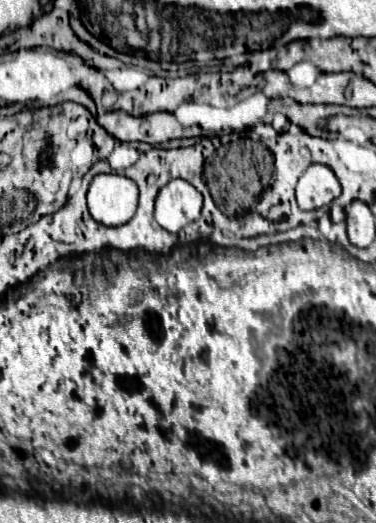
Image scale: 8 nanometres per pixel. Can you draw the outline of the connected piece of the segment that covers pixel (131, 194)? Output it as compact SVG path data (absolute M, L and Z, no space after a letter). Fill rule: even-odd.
M119 174L93 176L87 190L87 208L95 222L119 226L127 222L137 208L137 184Z

